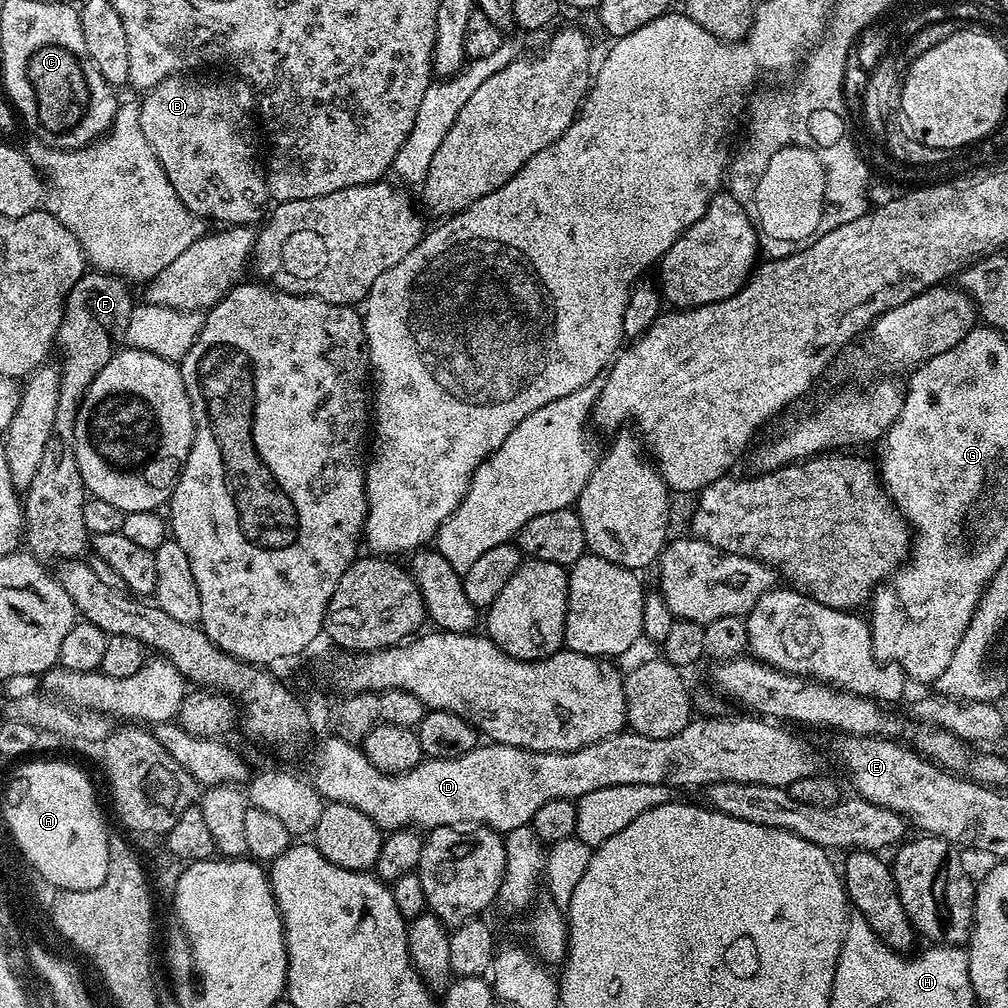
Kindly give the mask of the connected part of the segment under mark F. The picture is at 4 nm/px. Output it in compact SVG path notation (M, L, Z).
M88 270L75 283L65 304L64 317L56 335L58 352L60 348L64 355L64 364L60 368L58 414L54 414L54 430L50 442L46 442L38 474L34 474L23 501L27 547L45 566L52 560L81 557L87 540L88 543L90 540L83 510L88 491L82 482L76 457L76 419L90 382L94 382L98 370L102 370L124 344L124 331L134 307L132 292L128 288L131 288L129 281L122 276Z

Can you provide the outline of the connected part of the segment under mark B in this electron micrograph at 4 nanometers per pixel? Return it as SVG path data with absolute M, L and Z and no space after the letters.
M183 75L171 76L169 80L164 80L158 87L151 89L145 95L148 97L143 97L140 100L140 125L142 126L142 134L146 134L146 142L150 142L154 154L162 166L162 170L166 170L166 178L170 178L170 186L174 186L178 198L182 198L182 202L190 211L196 213L201 218L207 218L209 216L212 220L221 220L219 223L224 226L255 225L255 220L260 215L262 215L261 217L265 215L266 209L270 204L270 197L268 194L268 178L265 169L262 167L262 156L261 153L260 156L256 153L256 124L252 121L253 89L240 78L232 78L229 84L199 84L198 81L192 79L196 78L185 78Z

